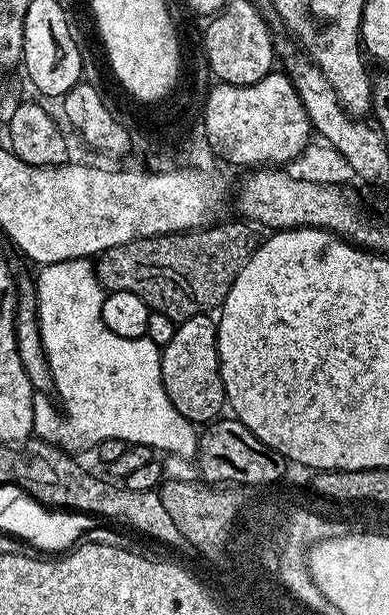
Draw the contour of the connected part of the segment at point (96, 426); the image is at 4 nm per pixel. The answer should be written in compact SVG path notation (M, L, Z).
M74 258L54 262L38 272L39 279L34 279L33 289L35 309L39 312L39 331L55 381L54 393L59 394L63 401L67 418L62 418L55 410L46 410L42 404L36 405L33 412L34 433L42 441L61 446L68 452L90 451L101 441L116 439L132 446L149 446L155 452L163 450L164 455L176 454L194 459L199 444L197 426L181 416L177 408L173 408L173 400L169 400L165 392L165 384L161 380L161 347L145 336L126 338L105 328L105 320L101 320L101 304L105 291L95 274L94 265L88 259Z

